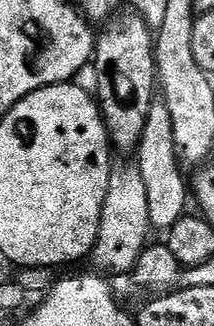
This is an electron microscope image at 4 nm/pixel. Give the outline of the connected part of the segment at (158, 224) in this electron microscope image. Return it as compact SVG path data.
M164 100L153 101L135 155L135 166L140 169L140 177L146 186L149 224L154 230L168 231L171 225L175 225L175 222L186 214L189 185L177 165L179 155L174 141L174 127L171 125L170 110Z

